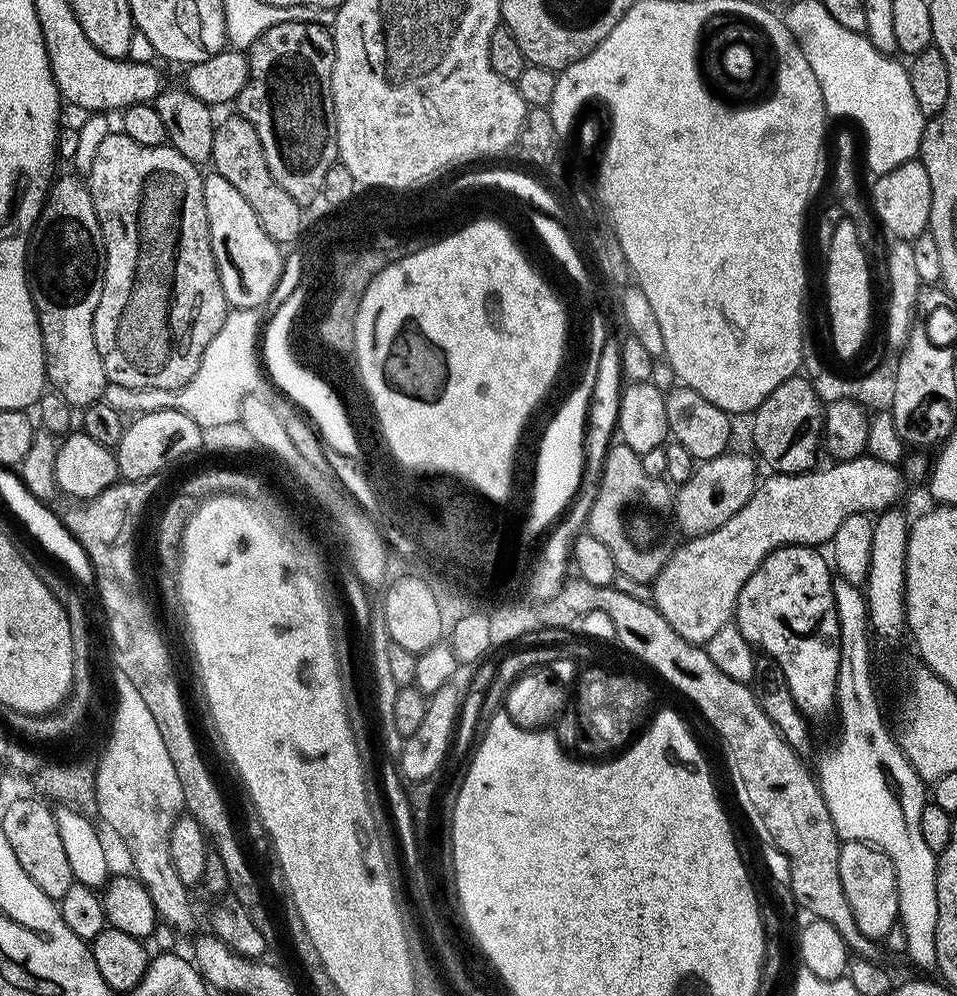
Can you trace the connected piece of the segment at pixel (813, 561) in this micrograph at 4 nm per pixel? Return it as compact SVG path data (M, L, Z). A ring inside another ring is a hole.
M789 544L771 552L742 586L734 613L739 639L753 649L767 652L781 668L796 707L808 720L826 718L819 708L832 710L828 700L836 696L841 658L832 589L834 572L829 561L816 552L815 547L802 544Z

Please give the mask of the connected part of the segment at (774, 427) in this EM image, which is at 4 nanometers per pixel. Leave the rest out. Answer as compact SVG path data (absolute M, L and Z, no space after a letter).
M797 374L795 376L792 376L787 380L786 382L782 382L782 386L778 386L771 392L764 401L761 402L761 404L756 407L756 411L751 413L750 420L752 420L752 440L754 443L756 443L756 448L758 451L760 451L759 459L763 461L765 460L766 463L769 464L771 471L776 474L791 474L793 472L811 472L813 469L817 467L816 464L816 455L821 455L822 452L822 429L824 426L824 410L825 405L822 403L822 401L819 399L819 397L816 396L816 392L813 388L813 381L811 379L806 378L806 380L803 380L803 375Z

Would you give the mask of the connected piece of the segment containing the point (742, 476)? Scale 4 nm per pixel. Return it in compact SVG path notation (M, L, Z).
M729 450L723 456L697 463L693 467L692 477L686 484L679 485L678 491L675 493L675 527L679 531L681 528L685 532L683 535L691 538L718 530L718 526L730 522L730 518L734 518L734 514L738 514L738 510L742 510L742 506L746 506L746 502L756 489L758 483L757 461L753 460L748 456L743 456L740 452Z

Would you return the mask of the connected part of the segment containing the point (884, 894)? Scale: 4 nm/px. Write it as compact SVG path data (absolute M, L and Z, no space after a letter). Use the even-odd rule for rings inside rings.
M848 840L841 843L838 870L844 897L850 902L860 933L869 938L881 938L892 927L895 929L899 917L899 896L894 866L888 855L867 842Z

